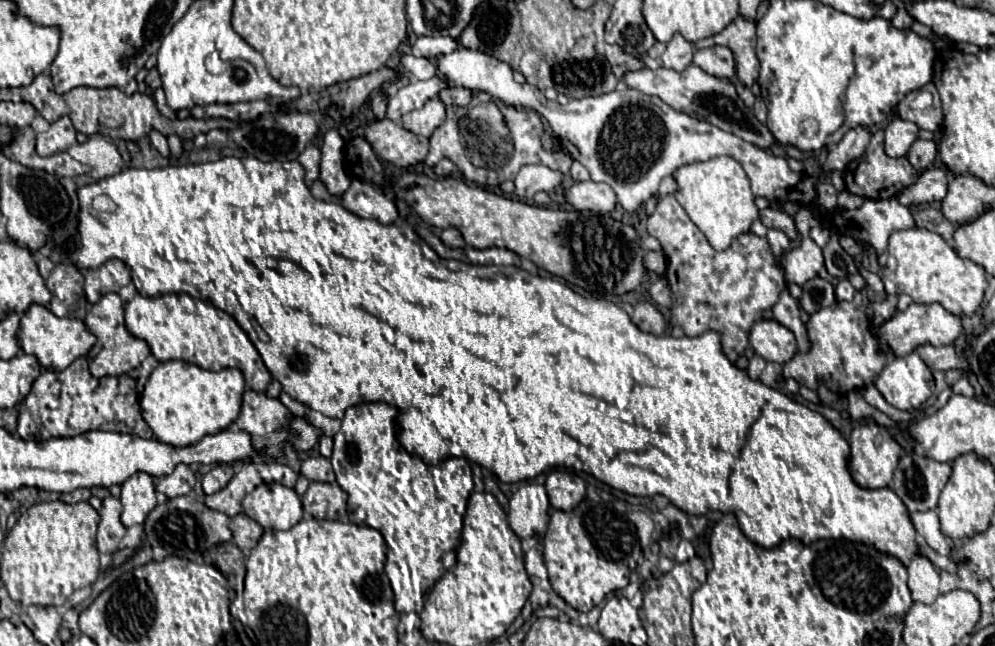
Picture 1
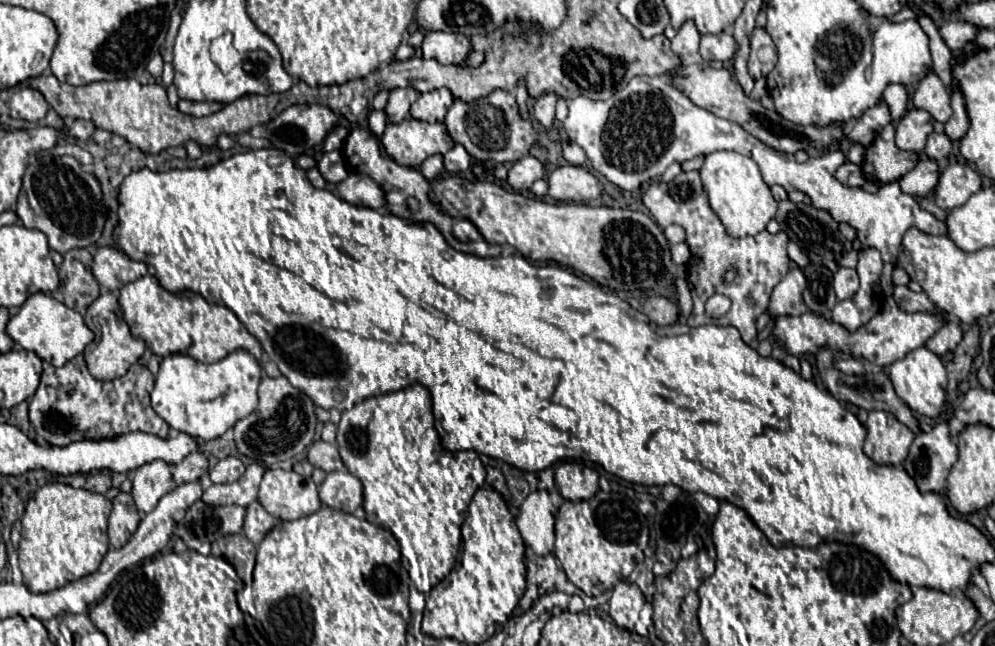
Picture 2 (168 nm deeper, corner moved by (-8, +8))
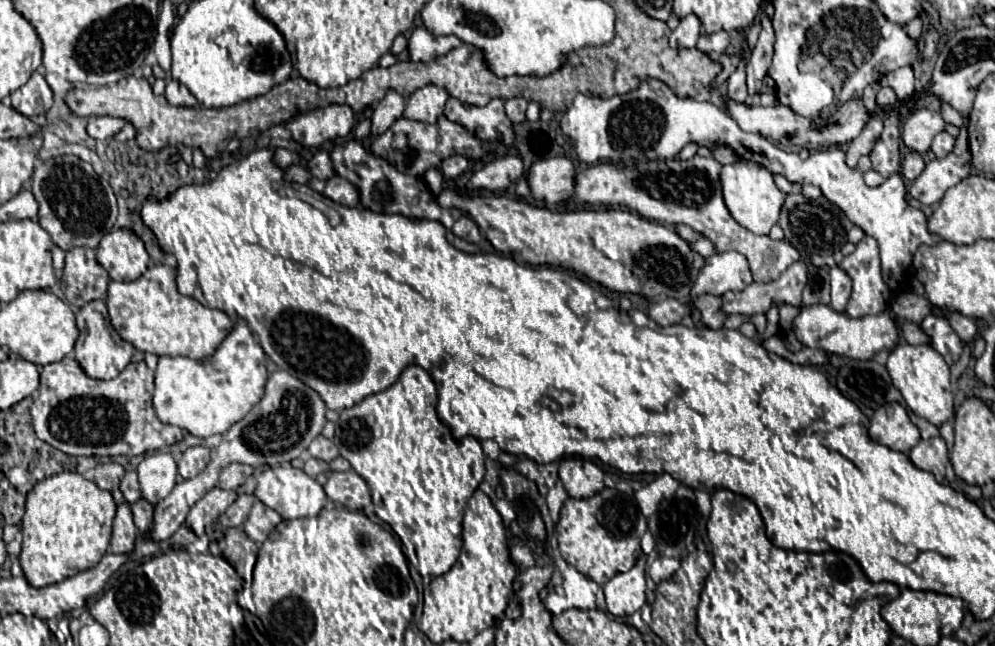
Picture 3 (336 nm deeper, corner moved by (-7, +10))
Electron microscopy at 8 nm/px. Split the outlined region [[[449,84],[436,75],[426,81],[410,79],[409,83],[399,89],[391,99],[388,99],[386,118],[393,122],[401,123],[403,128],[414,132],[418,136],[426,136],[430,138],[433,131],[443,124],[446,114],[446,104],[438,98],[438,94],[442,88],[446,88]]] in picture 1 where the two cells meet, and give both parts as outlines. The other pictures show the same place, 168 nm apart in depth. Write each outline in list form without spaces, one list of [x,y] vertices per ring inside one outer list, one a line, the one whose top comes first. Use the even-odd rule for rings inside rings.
[[[436,75],[426,81],[410,79],[409,83],[399,89],[391,99],[388,99],[386,118],[400,123],[404,114],[421,108],[427,100],[438,97],[442,88],[449,84]]]
[[[438,97],[427,100],[421,108],[407,112],[400,120],[403,128],[418,136],[430,138],[433,131],[443,124],[446,114],[446,104]]]

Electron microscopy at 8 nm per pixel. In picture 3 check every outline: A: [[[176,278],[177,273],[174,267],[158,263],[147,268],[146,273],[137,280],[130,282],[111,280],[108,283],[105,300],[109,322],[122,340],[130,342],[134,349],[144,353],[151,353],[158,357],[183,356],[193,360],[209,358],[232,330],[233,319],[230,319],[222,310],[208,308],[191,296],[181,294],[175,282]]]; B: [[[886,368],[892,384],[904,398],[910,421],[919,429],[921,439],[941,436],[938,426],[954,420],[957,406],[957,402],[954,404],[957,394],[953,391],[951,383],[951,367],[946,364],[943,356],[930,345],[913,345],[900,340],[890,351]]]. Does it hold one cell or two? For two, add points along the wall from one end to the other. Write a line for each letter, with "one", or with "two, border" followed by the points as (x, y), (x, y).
A: one
B: two, border (907, 409), (922, 417), (937, 426)

